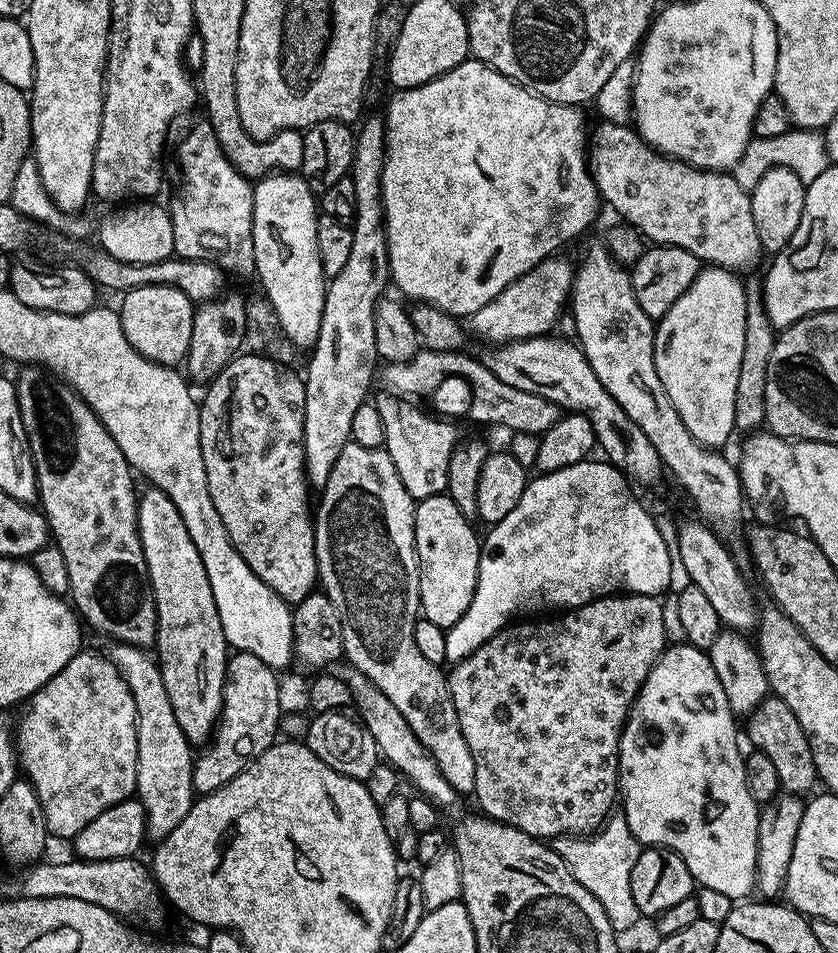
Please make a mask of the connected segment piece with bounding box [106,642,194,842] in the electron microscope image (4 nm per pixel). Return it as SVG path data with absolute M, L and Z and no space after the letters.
M119 642L111 646L113 648L107 649L106 655L122 674L126 686L130 686L130 694L134 694L138 734L138 778L135 795L146 810L147 839L159 842L165 840L170 830L174 830L174 826L178 826L178 822L182 822L182 818L186 818L186 814L190 814L192 809L194 748L189 744L186 734L182 734L178 718L174 718L174 706L170 706L170 694L166 694L166 682L162 682L160 665L154 659L153 653Z

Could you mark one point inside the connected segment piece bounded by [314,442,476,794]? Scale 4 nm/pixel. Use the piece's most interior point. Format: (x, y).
(366, 563)

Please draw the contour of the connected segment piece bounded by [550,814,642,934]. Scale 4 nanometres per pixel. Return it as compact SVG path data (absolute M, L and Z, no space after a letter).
M623 814L609 815L602 827L591 834L555 837L550 846L560 855L562 862L566 862L570 874L574 874L574 878L578 878L578 882L598 898L616 933L624 934L636 923L641 923L638 906L634 906L634 894L630 894L630 874L634 870L634 862L638 862L642 845L634 838Z

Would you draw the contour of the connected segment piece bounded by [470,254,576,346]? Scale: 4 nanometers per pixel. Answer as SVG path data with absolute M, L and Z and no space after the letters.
M553 254L528 271L525 276L519 276L513 284L506 286L506 290L502 290L502 294L498 294L498 298L486 302L486 306L482 306L482 310L478 310L470 317L470 324L472 324L473 330L478 335L485 336L490 342L489 345L492 346L499 346L510 340L528 340L531 336L551 333L555 329L552 327L555 326L556 319L563 312L565 315L566 305L572 295L572 282L575 279L576 270L573 261L568 261L564 254Z

